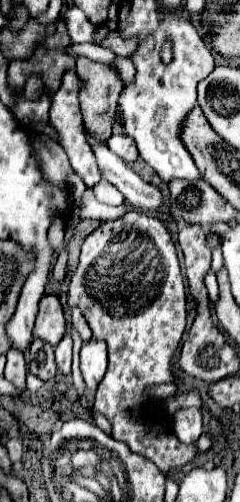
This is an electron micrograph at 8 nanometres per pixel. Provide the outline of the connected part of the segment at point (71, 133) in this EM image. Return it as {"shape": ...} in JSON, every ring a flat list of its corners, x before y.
{"shape":[[68,70,64,74,64,80,62,80,62,86,60,90,52,96,52,110,50,110,50,124,54,126,54,130,60,134,60,146,66,150,68,158,70,158,70,166,74,168,76,172,76,166,74,164,94,164,90,168,84,168,86,172,76,172,86,186,96,186,100,182,100,172,98,172,98,166,96,166,96,158,92,154,92,148,88,146,86,142,86,132,84,132,84,120,82,120,82,112,80,112,80,104,78,104,78,88,80,88,80,82,76,78,76,72,74,70]]}

